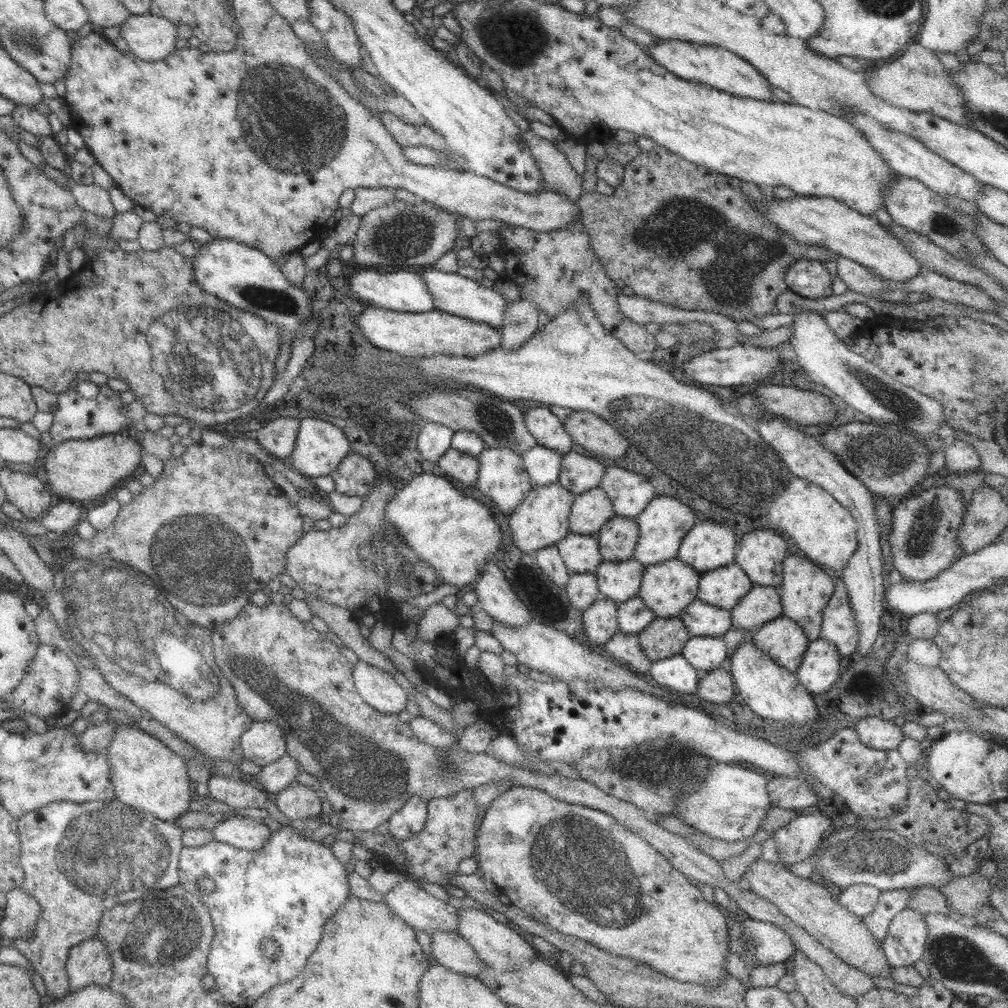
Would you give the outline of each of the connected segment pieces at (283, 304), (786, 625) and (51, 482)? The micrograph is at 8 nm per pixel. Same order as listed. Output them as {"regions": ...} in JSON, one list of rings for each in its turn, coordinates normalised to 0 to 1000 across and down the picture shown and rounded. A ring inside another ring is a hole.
{"regions":[[[[211,236],[206,241],[196,242],[196,252],[190,256],[190,259],[192,259],[192,276],[196,284],[200,285],[202,289],[214,293],[217,297],[234,306],[248,309],[254,313],[260,313],[264,319],[280,325],[282,337],[280,344],[278,344],[278,351],[274,356],[274,371],[272,371],[272,377],[276,377],[276,372],[284,366],[288,357],[292,331],[300,325],[300,321],[304,321],[310,315],[310,302],[308,300],[310,300],[311,295],[302,290],[299,284],[288,281],[284,277],[284,273],[278,269],[278,263],[274,259],[265,255],[255,246],[250,246],[248,243],[240,242],[234,238]]],[[[777,610],[757,619],[748,627],[747,635],[772,661],[787,668],[792,665],[804,637],[797,623]]],[[[117,430],[112,432],[101,432],[84,437],[65,437],[48,446],[48,452],[44,454],[44,468],[48,475],[48,484],[58,492],[71,494],[74,496],[93,496],[95,492],[105,490],[123,476],[129,476],[130,470],[142,458],[140,448],[142,443],[139,438],[131,435],[130,430]]]]}

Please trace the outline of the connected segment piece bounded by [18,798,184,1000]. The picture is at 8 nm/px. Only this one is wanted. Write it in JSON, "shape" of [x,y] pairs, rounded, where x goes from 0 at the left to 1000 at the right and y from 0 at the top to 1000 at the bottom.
{"shape":[[[115,792],[108,795],[89,795],[86,797],[75,797],[67,794],[51,796],[50,798],[46,798],[46,800],[41,800],[30,806],[26,806],[24,810],[20,810],[18,823],[20,825],[20,839],[22,843],[22,846],[20,846],[20,859],[22,859],[24,865],[22,878],[19,880],[19,883],[32,889],[41,900],[41,907],[35,918],[35,931],[26,933],[29,934],[26,935],[28,940],[26,940],[23,948],[32,955],[34,962],[38,963],[38,966],[44,972],[47,989],[51,990],[51,992],[57,992],[70,984],[69,974],[67,974],[67,964],[65,962],[69,942],[74,938],[80,937],[95,929],[97,917],[99,917],[100,911],[106,903],[111,902],[117,896],[121,897],[141,892],[147,889],[152,883],[163,884],[164,882],[178,878],[178,849],[183,839],[181,837],[181,826],[183,826],[183,823],[179,819],[176,819],[174,815],[162,814],[157,813],[157,811],[151,810],[149,807],[139,806],[134,802],[127,801],[123,797],[115,794]]]}

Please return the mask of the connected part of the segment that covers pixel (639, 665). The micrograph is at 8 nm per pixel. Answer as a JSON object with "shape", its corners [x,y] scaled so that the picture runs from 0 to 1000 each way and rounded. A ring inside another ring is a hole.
{"shape":[[[614,625],[601,637],[599,644],[607,650],[607,654],[621,659],[627,666],[640,668],[646,664],[648,655],[637,645],[634,630],[621,629]]]}

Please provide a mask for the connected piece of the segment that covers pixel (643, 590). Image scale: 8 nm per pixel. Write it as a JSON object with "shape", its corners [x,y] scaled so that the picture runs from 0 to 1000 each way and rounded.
{"shape":[[[673,553],[660,556],[659,558],[643,561],[639,570],[637,570],[636,582],[633,591],[637,593],[639,599],[652,612],[665,613],[674,609],[688,595],[691,594],[693,575],[695,568],[685,560],[677,558]]]}

